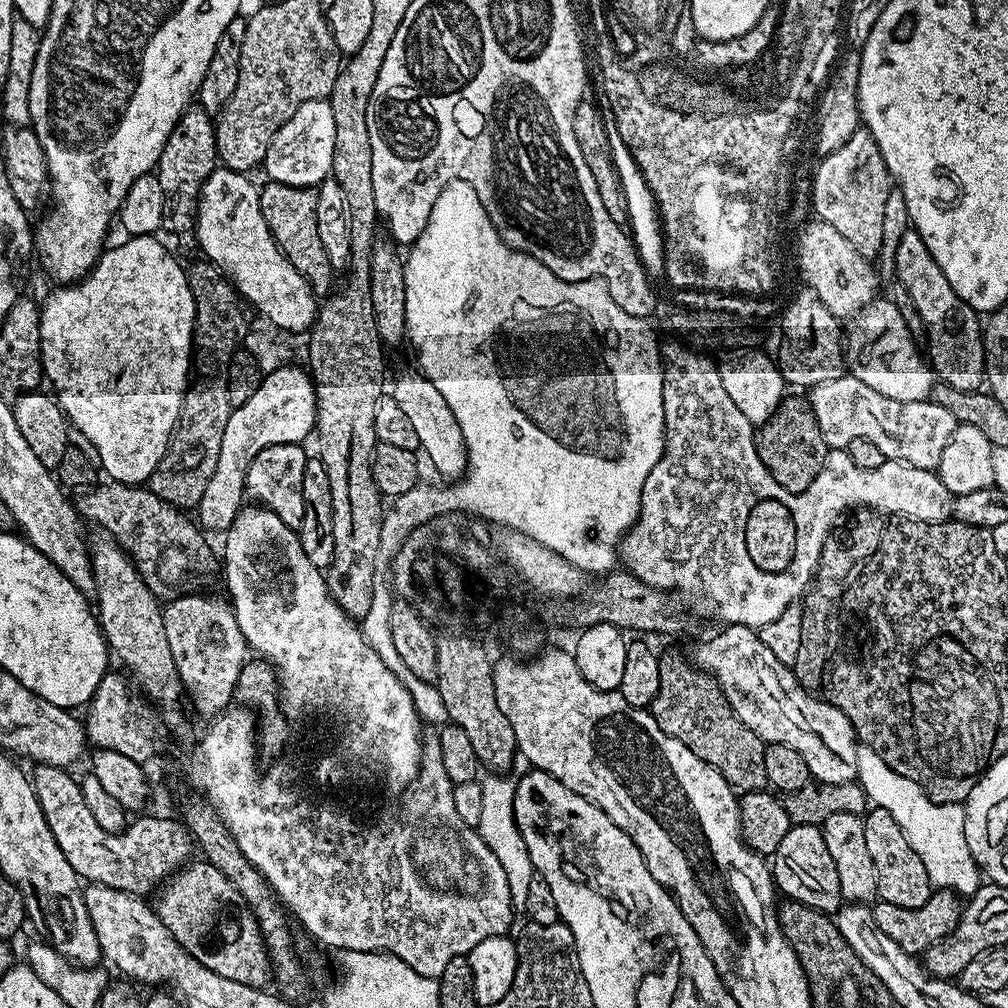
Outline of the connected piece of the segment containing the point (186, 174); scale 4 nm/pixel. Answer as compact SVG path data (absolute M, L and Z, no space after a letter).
M199 106L189 107L180 115L176 129L166 142L154 175L162 182L164 191L164 217L160 223L158 238L171 256L185 258L198 248L196 239L196 209L200 191L208 181L208 175L218 166L216 126L213 117Z

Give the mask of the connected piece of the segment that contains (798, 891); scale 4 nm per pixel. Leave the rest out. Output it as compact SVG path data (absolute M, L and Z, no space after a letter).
M793 824L788 829L786 838L782 838L782 846L778 846L776 855L770 864L770 871L775 883L785 893L785 897L808 904L814 910L835 914L842 907L838 869L830 858L830 850L826 848L823 831L815 824Z

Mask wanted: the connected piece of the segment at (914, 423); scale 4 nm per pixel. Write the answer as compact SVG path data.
M845 374L825 384L818 384L810 392L812 413L822 430L822 438L829 449L847 449L848 443L854 438L866 438L866 442L874 442L878 450L882 450L885 460L899 460L914 467L936 470L940 467L942 452L950 442L957 422L954 414L942 406L932 403L931 399L915 400L914 402L898 402L894 398L886 398L878 394L878 390L870 390L866 382Z

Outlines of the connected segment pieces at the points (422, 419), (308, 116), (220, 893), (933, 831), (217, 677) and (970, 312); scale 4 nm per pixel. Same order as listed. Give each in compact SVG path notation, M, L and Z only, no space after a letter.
M419 370L402 373L394 389L394 395L398 406L402 406L402 414L406 414L406 419L411 422L414 431L418 433L420 448L428 455L429 462L446 479L452 480L448 482L459 481L466 472L468 452L464 449L464 439L458 422L454 418L454 412L450 410L450 406L446 406L446 398L438 394L435 386Z
M328 98L302 102L294 114L274 134L262 161L269 181L307 188L329 179L334 162L334 110Z
M211 862L201 863L189 863L181 867L163 885L165 896L154 904L158 918L162 918L166 930L170 930L172 937L189 950L196 950L199 944L201 947L212 935L222 910L227 910L230 906L245 907L242 894L226 877Z
M864 744L858 748L857 762L859 764L858 783L864 789L865 797L875 807L884 808L900 821L900 827L908 834L910 846L918 854L918 858L922 858L922 866L926 866L926 874L930 878L933 889L951 890L957 894L975 893L976 889L981 887L982 872L976 859L970 854L970 846L966 842L963 807L960 804L935 804L928 793L923 788L919 788L914 781L890 770L890 766L886 766L886 762L882 762L881 756L868 745Z
M180 596L165 603L163 609L166 638L170 641L170 654L174 654L183 691L192 695L202 715L220 716L233 703L239 674L250 656L248 640L238 626L231 603L212 596Z
M914 230L905 233L901 245L897 248L897 273L899 283L909 292L914 306L921 314L927 336L926 356L932 365L933 373L954 390L981 391L986 380L981 317L965 300L958 298L954 286L946 282L942 266L934 262L922 238Z

